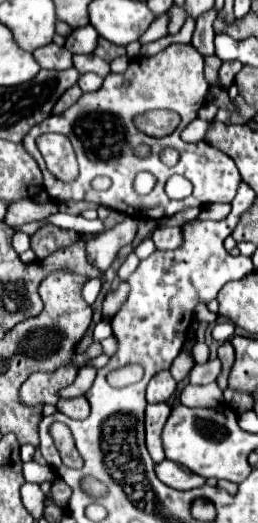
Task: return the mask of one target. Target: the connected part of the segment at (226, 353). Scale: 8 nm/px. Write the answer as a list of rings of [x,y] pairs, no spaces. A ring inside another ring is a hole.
[[[225,341],[219,347],[219,359],[223,361],[223,371],[221,371],[221,377],[217,377],[217,383],[219,383],[221,389],[225,389],[229,373],[231,373],[231,367],[233,367],[233,361],[235,361],[235,349],[233,349],[233,345],[229,341]]]

